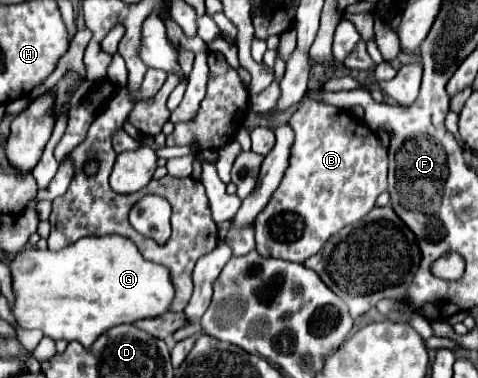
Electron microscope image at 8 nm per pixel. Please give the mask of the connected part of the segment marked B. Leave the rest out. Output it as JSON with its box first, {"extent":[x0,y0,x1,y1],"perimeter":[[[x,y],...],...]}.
{"extent":[253,99,387,263],"perimeter":[[[305,99],[289,125],[295,131],[291,165],[253,227],[263,257],[303,263],[333,233],[375,207],[375,199],[387,189],[387,149],[361,119],[313,99]]]}

